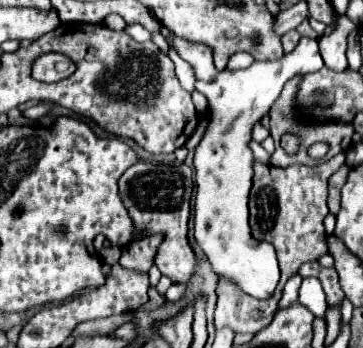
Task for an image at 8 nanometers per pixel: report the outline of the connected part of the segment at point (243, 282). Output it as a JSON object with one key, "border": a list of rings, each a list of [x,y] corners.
{"border":[[[301,37],[299,45],[295,47],[293,53],[285,53],[283,59],[279,61],[255,61],[247,69],[239,71],[217,71],[213,65],[213,55],[209,47],[201,47],[201,43],[185,43],[185,39],[171,39],[179,55],[193,65],[195,77],[197,77],[197,91],[203,93],[209,99],[209,117],[211,123],[201,139],[201,143],[195,149],[195,171],[197,171],[197,197],[195,197],[195,239],[199,247],[205,251],[207,259],[213,265],[215,275],[221,279],[227,279],[235,283],[243,293],[255,297],[255,299],[269,299],[279,283],[279,263],[277,263],[277,253],[275,247],[267,241],[257,241],[251,235],[249,227],[249,189],[251,189],[251,177],[253,177],[253,153],[249,149],[251,141],[251,129],[257,121],[261,121],[267,113],[269,107],[275,103],[277,95],[281,93],[281,87],[285,81],[289,81],[293,75],[307,75],[313,71],[319,71],[323,67],[323,59],[319,55],[319,47],[315,45],[313,39]]]}

